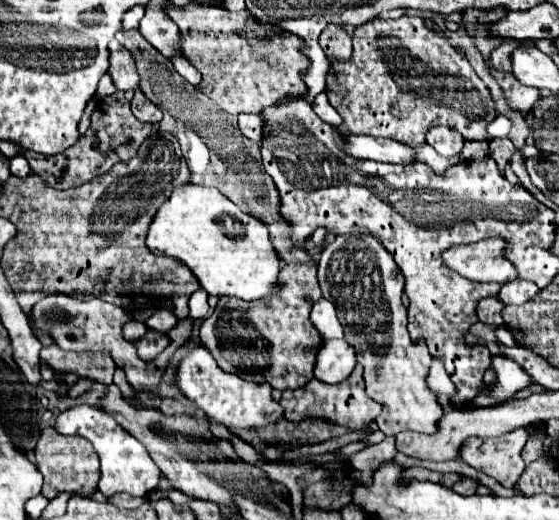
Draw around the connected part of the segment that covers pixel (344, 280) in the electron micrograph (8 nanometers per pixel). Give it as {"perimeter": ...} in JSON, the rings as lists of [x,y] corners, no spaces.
{"perimeter":[[[337,235],[335,241],[321,251],[317,265],[321,293],[327,301],[333,301],[345,327],[345,341],[355,349],[358,363],[369,363],[369,369],[363,369],[367,395],[383,405],[381,417],[375,419],[377,427],[385,435],[397,435],[405,429],[429,435],[437,431],[443,409],[427,385],[431,355],[423,343],[415,345],[409,337],[407,309],[401,301],[405,279],[393,263],[393,257],[373,235]]]}

